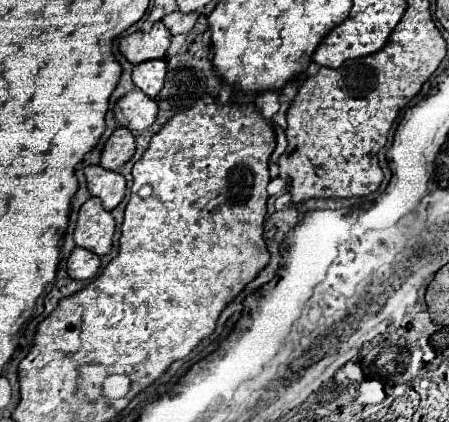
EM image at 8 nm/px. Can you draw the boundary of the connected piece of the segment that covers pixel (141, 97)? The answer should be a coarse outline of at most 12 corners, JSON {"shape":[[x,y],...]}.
{"shape":[[133,89],[115,105],[115,119],[131,131],[153,123],[157,103]]}

